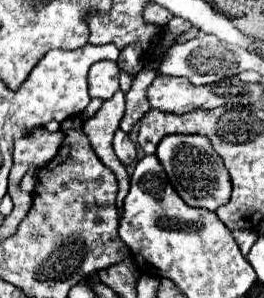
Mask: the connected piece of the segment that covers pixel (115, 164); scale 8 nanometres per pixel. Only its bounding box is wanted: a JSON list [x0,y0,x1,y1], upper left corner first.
[82,91,130,217]

